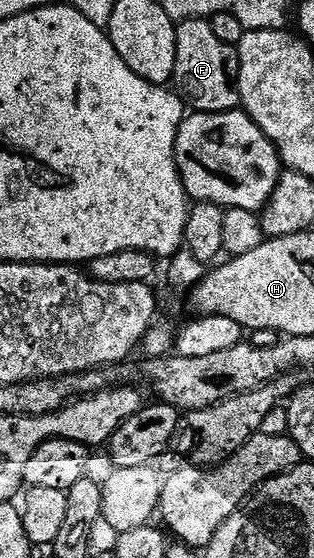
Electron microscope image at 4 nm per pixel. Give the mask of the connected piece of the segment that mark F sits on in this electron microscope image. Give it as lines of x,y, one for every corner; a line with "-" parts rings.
193,17
177,22
176,71
173,88
191,110
200,113
227,113
242,104
238,76
240,59
235,46
223,43
213,33
209,20

